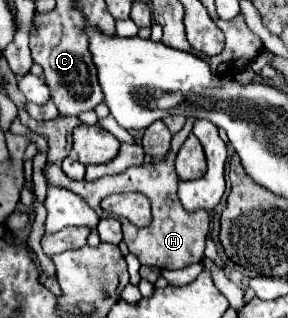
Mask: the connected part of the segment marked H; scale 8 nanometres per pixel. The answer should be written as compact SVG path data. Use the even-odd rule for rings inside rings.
M190 117L186 121L184 129L178 135L174 135L172 151L166 155L166 159L162 159L158 163L150 163L150 165L144 163L140 166L132 166L123 173L102 177L102 179L96 179L92 183L88 183L88 181L72 181L62 173L60 165L46 163L44 165L44 175L46 175L48 187L64 187L64 189L80 195L100 217L114 217L114 215L110 215L110 213L100 209L100 201L106 195L128 193L128 191L138 191L138 193L146 195L150 199L150 203L152 203L152 221L148 227L136 227L128 219L120 219L122 221L122 231L124 231L124 243L128 245L130 253L136 255L142 265L150 265L150 267L158 267L158 269L182 269L182 267L188 267L192 263L198 263L198 261L204 259L206 237L208 237L208 231L210 231L210 215L206 211L202 211L202 209L194 211L194 213L184 211L184 207L182 207L182 203L178 201L178 195L176 195L178 175L174 171L174 157L176 157L180 145L190 135L192 123L194 123L194 119Z

